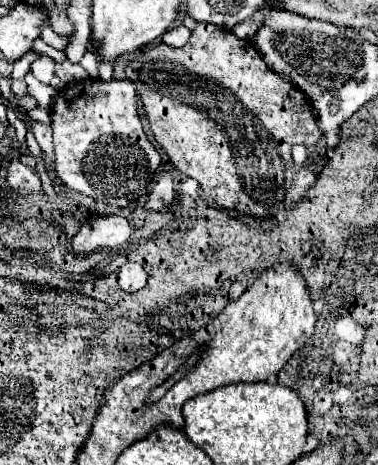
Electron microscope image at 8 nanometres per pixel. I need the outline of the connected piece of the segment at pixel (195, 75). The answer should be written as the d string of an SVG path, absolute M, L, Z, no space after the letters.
M198 22L186 46L174 48L160 42L132 60L126 66L126 76L134 82L154 140L168 154L170 162L182 174L198 180L204 194L216 200L218 206L264 218L300 202L302 194L316 182L312 170L292 170L290 148L294 144L314 144L322 130L316 126L316 118L302 92L282 82L250 44L232 32L224 34L212 24Z

